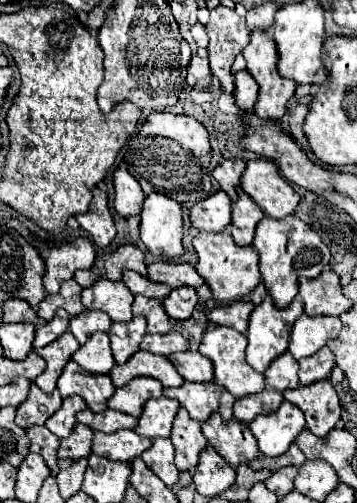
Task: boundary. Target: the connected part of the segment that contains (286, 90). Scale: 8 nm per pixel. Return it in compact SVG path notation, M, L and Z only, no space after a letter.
M254 31L250 37L250 43L246 45L246 49L242 51L244 59L246 59L246 71L256 79L258 83L258 101L254 105L254 115L260 119L270 119L270 121L278 121L284 117L286 113L286 105L290 101L290 97L294 95L296 85L284 77L278 75L276 71L276 43L262 31Z

